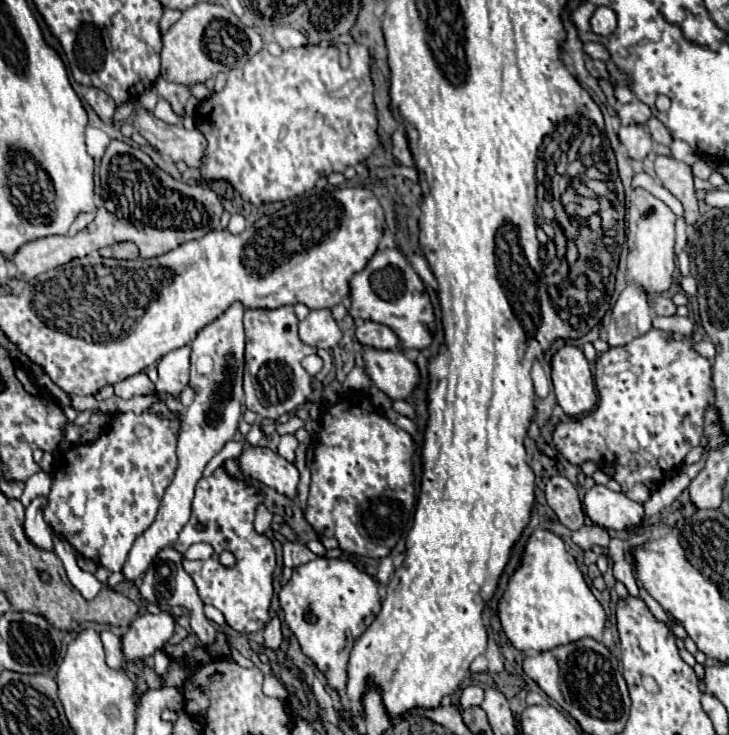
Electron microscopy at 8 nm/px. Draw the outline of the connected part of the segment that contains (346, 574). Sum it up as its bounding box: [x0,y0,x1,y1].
[279,558,381,692]

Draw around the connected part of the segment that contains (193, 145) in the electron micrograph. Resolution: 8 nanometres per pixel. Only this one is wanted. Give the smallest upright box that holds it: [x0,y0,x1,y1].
[133,110,205,168]

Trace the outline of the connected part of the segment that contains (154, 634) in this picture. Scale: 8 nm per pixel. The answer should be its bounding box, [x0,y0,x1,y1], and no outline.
[121,612,177,664]

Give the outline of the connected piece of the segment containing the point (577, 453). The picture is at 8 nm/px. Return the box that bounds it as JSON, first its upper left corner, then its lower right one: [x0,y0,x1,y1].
[553,328,713,504]

